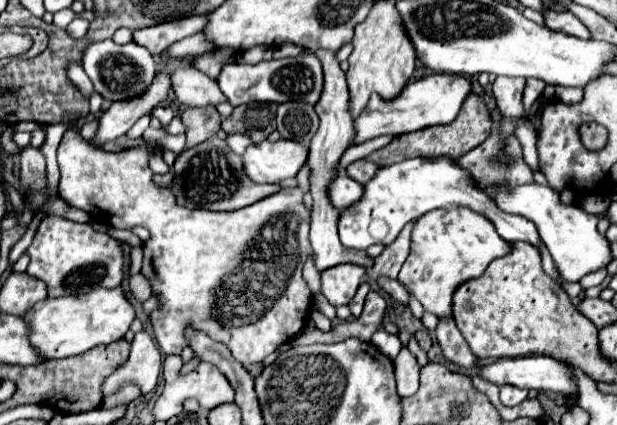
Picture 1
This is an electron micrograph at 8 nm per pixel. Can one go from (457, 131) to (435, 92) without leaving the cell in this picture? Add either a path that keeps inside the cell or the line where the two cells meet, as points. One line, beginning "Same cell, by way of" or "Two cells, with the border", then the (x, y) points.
Two cells, with the border (394, 138), (405, 133), (419, 131), (419, 129), (452, 123), (460, 113), (461, 107), (464, 105), (469, 93), (472, 92)

